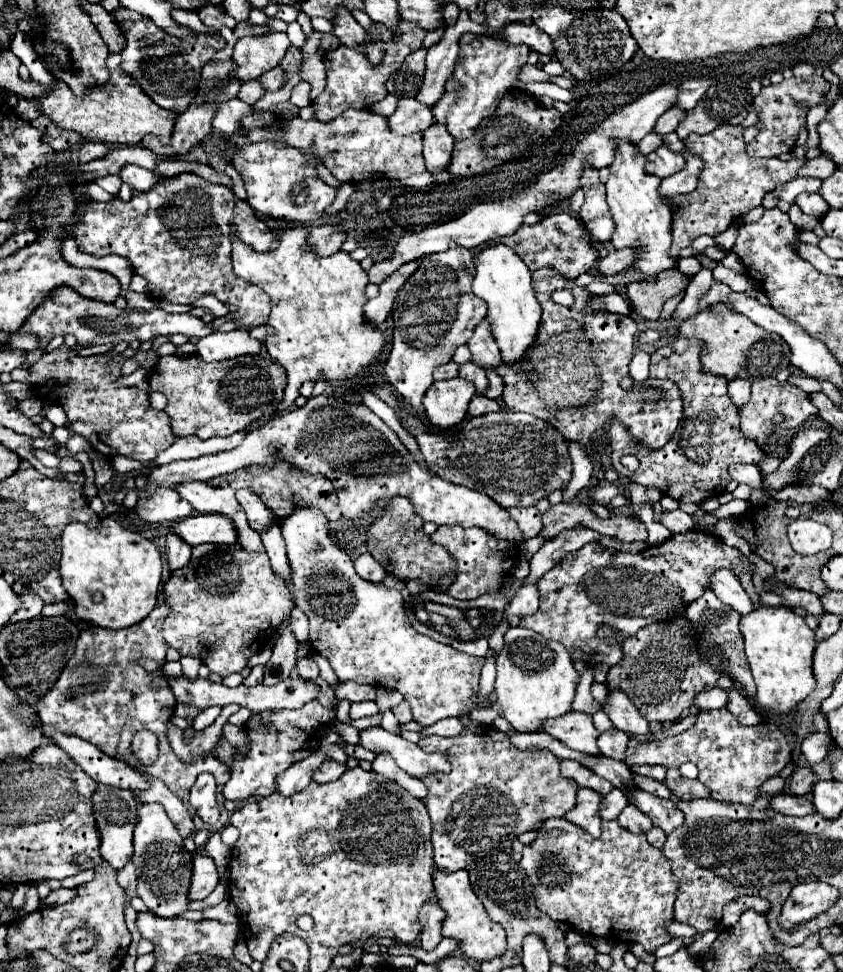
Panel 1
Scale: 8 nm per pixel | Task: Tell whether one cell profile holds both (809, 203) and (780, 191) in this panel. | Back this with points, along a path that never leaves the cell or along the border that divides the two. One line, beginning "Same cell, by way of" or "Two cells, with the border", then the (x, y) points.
Two cells, with the border (793, 204), (795, 198), (797, 198), (797, 196), (799, 196), (799, 194), (802, 194), (803, 192), (818, 193)

